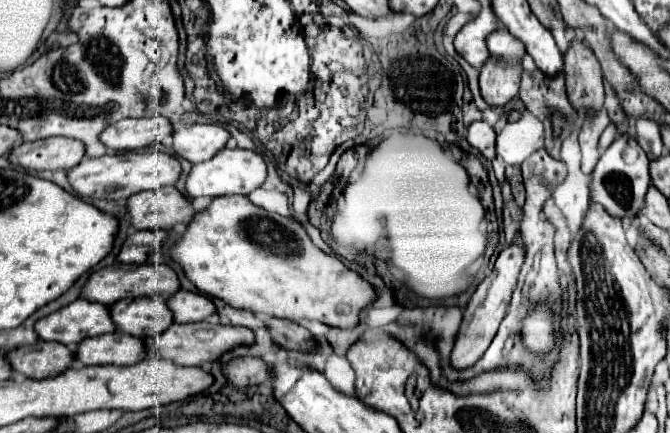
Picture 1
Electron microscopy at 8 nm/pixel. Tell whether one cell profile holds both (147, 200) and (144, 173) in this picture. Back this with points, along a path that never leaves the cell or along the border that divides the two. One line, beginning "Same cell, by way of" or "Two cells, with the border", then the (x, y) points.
Two cells, with the border (126, 203), (127, 200), (132, 195), (136, 195), (136, 193), (141, 193), (142, 191), (156, 190), (167, 186), (174, 186)

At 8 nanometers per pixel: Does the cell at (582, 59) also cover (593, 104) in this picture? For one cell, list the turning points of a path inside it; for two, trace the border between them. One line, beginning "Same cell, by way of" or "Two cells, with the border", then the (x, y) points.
Same cell, by way of (588, 82)

